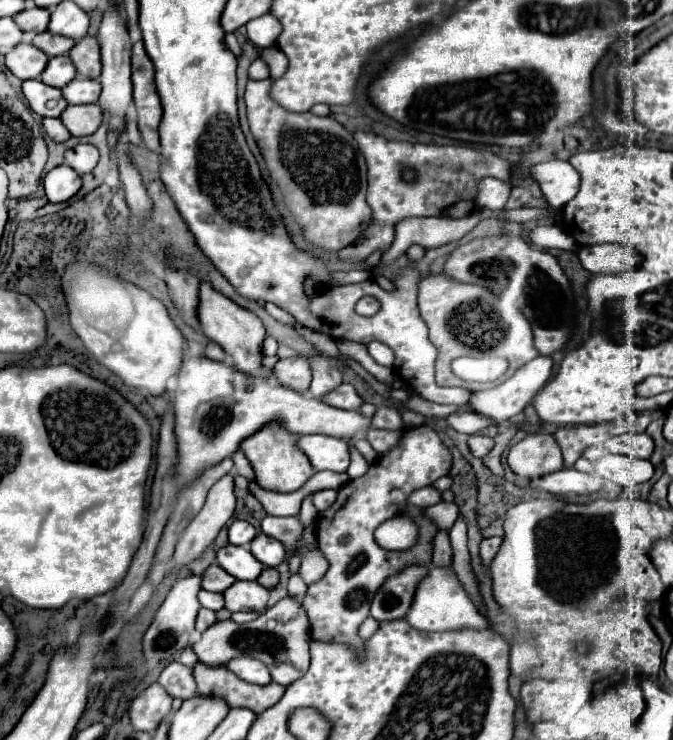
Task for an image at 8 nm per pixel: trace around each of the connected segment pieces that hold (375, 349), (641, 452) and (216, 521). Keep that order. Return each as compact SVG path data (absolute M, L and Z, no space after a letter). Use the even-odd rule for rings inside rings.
M372 341L368 343L368 353L372 355L372 359L384 367L392 367L394 365L394 353L388 345L380 343L380 341Z
M624 433L618 437L612 437L604 443L604 447L610 453L620 453L636 459L648 459L654 449L654 441L646 433Z
M224 475L208 493L202 511L186 527L180 543L176 545L176 567L182 567L196 557L216 539L218 531L230 521L236 511L234 495L234 475Z

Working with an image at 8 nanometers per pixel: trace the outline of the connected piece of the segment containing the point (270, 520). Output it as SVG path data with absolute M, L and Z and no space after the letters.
M268 515L262 519L262 531L274 539L280 539L286 545L296 547L296 541L300 539L300 535L304 527L300 525L297 517L276 517Z

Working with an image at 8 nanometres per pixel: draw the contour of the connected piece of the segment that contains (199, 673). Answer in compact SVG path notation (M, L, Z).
M198 661L192 671L200 693L224 697L230 707L248 707L256 713L264 713L268 707L276 705L284 695L284 687L276 683L258 687L240 681L232 671L228 671L226 665L212 667Z

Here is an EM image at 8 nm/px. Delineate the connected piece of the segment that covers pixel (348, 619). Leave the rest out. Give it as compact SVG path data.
M430 425L404 431L398 443L400 445L394 445L394 449L380 455L378 461L370 465L364 477L348 481L338 491L336 505L320 513L316 519L318 549L330 563L326 575L308 587L308 593L302 601L302 607L312 625L312 639L316 641L344 641L348 645L360 647L362 639L358 637L358 627L370 615L372 599L386 583L386 579L414 563L422 565L432 561L434 537L438 533L438 527L434 521L430 521L430 517L424 515L424 509L410 505L408 497L416 489L430 487L436 479L446 475L452 467L452 453L444 447L438 433Z

